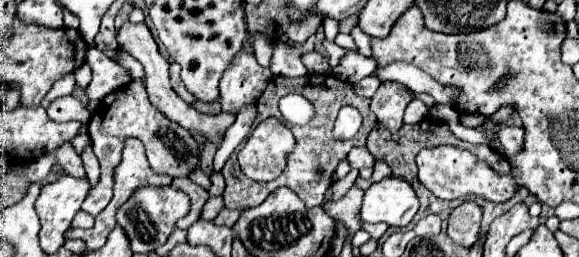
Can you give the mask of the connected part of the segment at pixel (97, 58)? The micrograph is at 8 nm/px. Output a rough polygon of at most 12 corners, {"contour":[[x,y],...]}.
{"contour":[[89,47],[86,63],[92,80],[87,85],[89,107],[131,75],[96,47]]}

